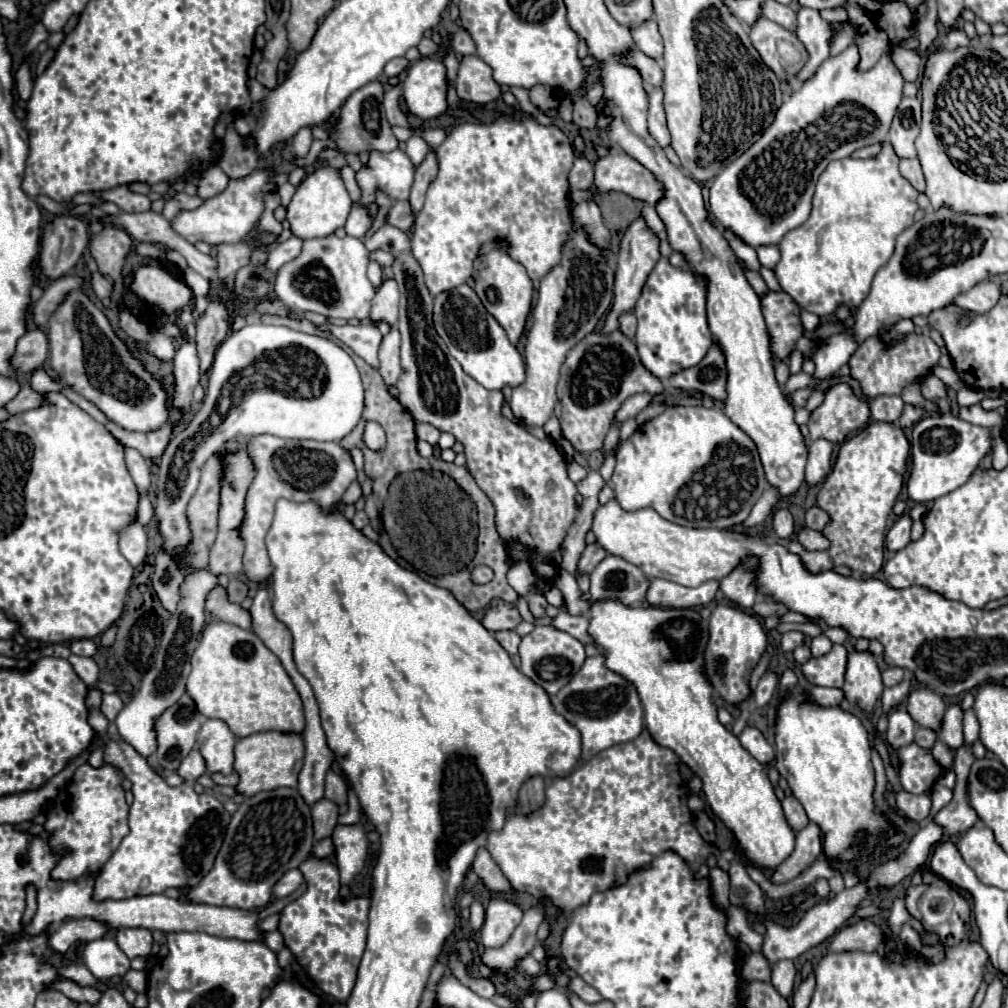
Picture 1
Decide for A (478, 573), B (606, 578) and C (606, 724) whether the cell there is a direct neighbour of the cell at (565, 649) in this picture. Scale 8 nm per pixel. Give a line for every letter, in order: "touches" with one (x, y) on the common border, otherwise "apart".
A: apart
B: apart
C: touches (570, 680)

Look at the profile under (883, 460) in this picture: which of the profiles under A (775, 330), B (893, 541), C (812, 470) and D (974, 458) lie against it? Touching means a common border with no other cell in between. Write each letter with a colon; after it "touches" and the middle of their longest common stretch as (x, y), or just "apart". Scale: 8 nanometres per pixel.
A: apart
B: touches (884, 537)
C: touches (826, 475)
D: touches (910, 448)

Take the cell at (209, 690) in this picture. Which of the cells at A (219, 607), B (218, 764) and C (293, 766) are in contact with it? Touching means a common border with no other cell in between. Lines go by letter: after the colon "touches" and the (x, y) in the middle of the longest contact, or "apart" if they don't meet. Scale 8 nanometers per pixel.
A: touches (231, 624)
B: touches (224, 723)
C: touches (270, 730)

